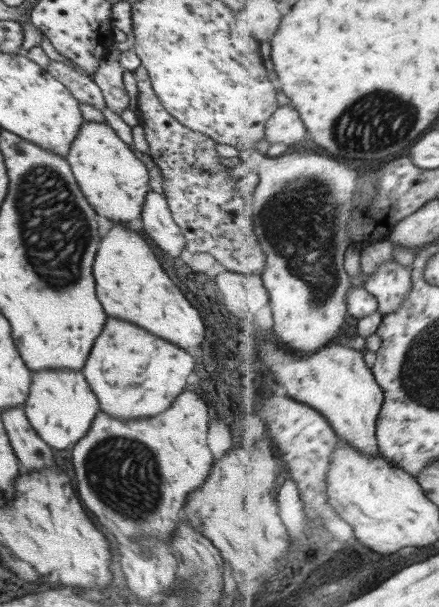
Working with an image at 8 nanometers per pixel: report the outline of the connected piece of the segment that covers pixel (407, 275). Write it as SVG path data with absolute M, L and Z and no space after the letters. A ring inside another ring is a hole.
M389 257L383 260L375 273L365 275L363 287L377 299L378 312L382 316L394 313L409 299L413 289L412 270L397 263L397 259Z

